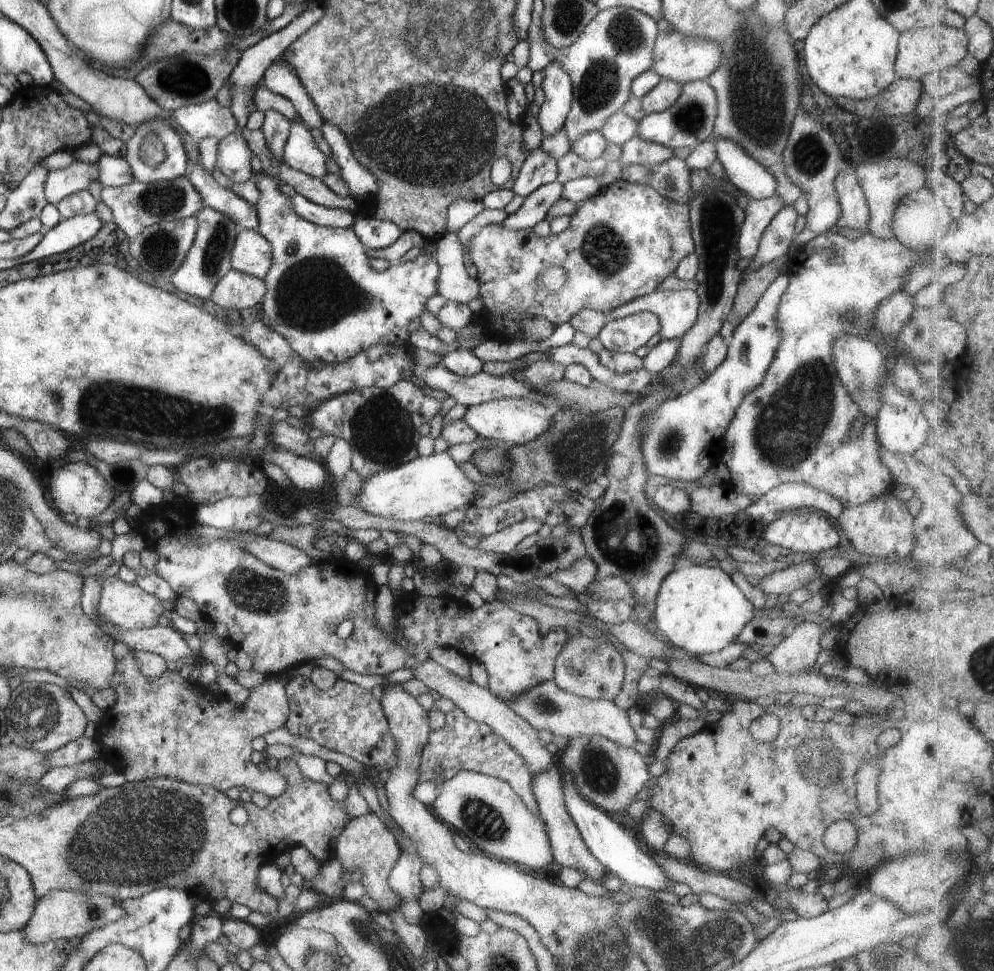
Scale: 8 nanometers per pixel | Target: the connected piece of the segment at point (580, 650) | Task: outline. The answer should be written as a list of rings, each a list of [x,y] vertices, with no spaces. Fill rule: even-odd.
[[[585,635],[570,637],[554,660],[555,684],[575,696],[612,701],[621,690],[623,678],[624,662],[621,653],[609,640],[605,642]]]

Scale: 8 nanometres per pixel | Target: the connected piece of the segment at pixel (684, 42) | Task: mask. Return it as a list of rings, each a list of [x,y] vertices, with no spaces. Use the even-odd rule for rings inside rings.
[[[656,20],[657,34],[653,43],[653,62],[651,68],[662,79],[671,79],[681,86],[686,82],[703,81],[719,66],[721,48],[717,42],[707,38],[689,38],[687,34],[680,34],[665,20]]]

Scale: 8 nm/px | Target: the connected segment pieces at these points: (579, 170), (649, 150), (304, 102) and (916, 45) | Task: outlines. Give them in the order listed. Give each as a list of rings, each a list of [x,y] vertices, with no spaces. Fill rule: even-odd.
[[[567,151],[563,156],[557,160],[557,176],[556,181],[563,184],[568,180],[596,177],[605,170],[607,166],[606,160],[601,156],[595,160],[585,160],[579,158],[573,151]]]
[[[633,135],[621,146],[618,161],[625,164],[642,164],[647,167],[657,166],[673,157],[672,149],[654,142],[643,142],[643,138]]]
[[[273,61],[265,69],[262,79],[263,86],[269,92],[279,94],[293,104],[295,112],[299,114],[299,118],[307,130],[321,126],[324,120],[317,112],[317,106],[311,102],[309,94],[303,90],[303,86],[297,78],[297,73],[295,70],[291,70],[291,66],[287,66],[287,62]]]
[[[945,24],[934,27],[919,27],[901,32],[897,42],[893,64],[895,78],[920,80],[923,75],[935,71],[945,71],[969,63],[970,38],[966,29],[958,29]]]

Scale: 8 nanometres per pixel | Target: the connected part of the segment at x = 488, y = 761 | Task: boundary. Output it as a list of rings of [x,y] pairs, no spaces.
[[[457,707],[445,713],[444,719],[445,726],[443,728],[430,730],[427,734],[427,742],[421,748],[417,782],[427,782],[427,780],[433,780],[433,778],[443,782],[451,776],[455,776],[461,770],[483,773],[507,782],[513,792],[521,798],[525,808],[531,814],[540,816],[536,798],[533,796],[530,787],[530,772],[523,758],[489,726],[466,718],[465,714]]]

